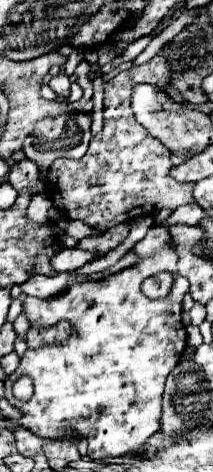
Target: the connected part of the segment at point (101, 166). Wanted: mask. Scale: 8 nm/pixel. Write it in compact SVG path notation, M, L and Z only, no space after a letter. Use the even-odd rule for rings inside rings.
M128 69L128 71L118 73L112 81L106 83L106 89L104 89L104 129L96 137L92 137L90 147L88 147L88 151L82 159L56 159L52 163L52 167L48 169L48 177L46 177L46 189L52 195L54 205L60 211L64 211L66 217L82 219L82 221L86 221L88 225L92 225L94 229L100 229L100 231L108 231L110 227L120 225L120 223L136 221L136 219L152 215L154 211L160 211L164 207L176 209L180 205L194 203L192 185L178 183L172 177L168 177L168 173L172 169L172 161L170 161L172 153L158 139L148 135L148 131L140 123L136 123L136 117L130 109L132 87L138 85L138 83L134 83L134 75L136 75L136 71ZM134 131L138 131L136 133L138 139L140 137L144 139L144 135L146 135L146 149L140 149L140 153L130 153L128 149L124 151L124 147L130 145Z

